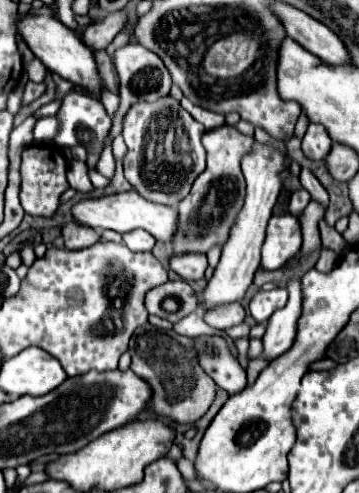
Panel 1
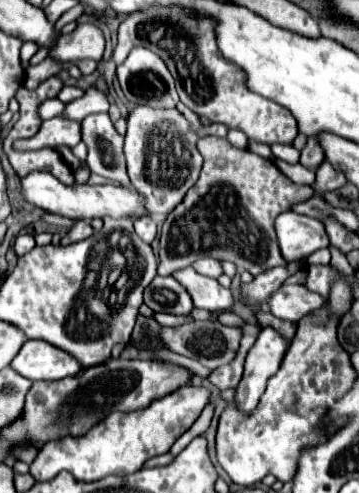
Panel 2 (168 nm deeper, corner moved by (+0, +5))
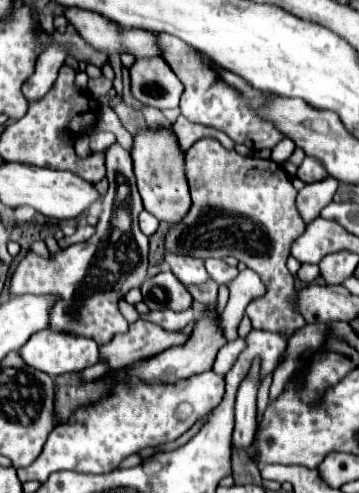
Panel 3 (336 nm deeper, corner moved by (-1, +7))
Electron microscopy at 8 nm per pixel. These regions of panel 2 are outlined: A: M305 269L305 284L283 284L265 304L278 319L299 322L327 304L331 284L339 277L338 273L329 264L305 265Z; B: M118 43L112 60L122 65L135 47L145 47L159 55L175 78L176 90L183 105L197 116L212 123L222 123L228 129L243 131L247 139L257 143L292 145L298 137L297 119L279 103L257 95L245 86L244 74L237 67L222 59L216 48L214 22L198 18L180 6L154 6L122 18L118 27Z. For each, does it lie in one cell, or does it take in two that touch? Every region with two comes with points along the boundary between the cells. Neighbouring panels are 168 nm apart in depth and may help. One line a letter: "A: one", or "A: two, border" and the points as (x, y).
A: two, border (304, 285), (318, 292), (326, 301)
B: one

